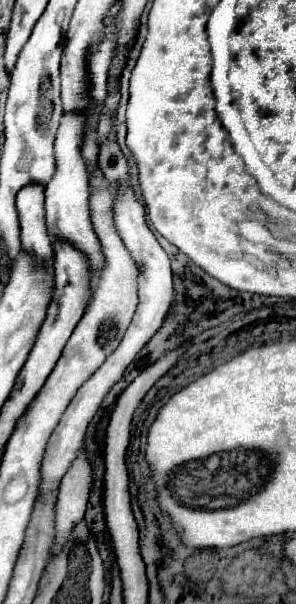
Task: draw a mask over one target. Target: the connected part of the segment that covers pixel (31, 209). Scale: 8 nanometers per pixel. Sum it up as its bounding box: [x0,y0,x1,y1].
[16,184,54,264]

